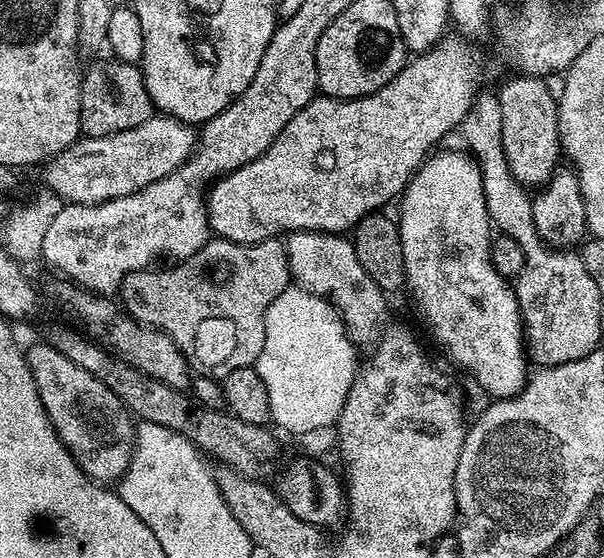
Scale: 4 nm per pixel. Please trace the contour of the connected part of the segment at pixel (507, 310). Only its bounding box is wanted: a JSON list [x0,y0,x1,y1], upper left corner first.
[396,149,528,399]

